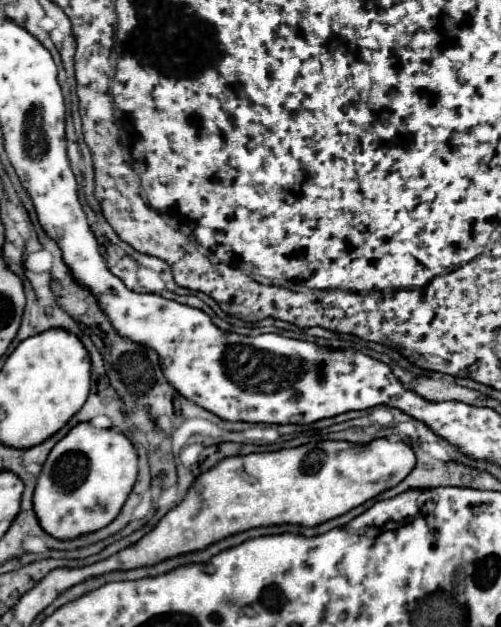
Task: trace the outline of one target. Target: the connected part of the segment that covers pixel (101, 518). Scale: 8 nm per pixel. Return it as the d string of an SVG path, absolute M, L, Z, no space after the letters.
M90 421L74 425L50 451L36 483L34 511L42 529L56 539L74 539L102 529L120 513L136 475L136 447L122 431L98 429Z

